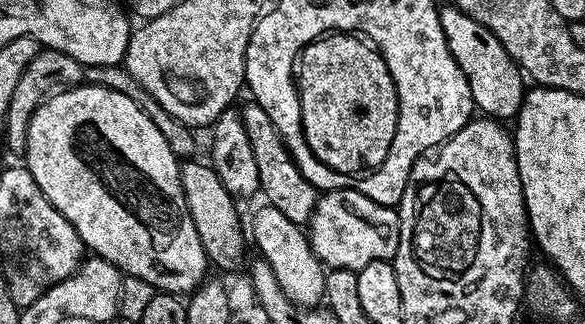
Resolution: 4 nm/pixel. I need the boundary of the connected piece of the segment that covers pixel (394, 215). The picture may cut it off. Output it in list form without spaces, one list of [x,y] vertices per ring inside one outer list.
[[[341,187],[339,191],[325,191],[317,198],[306,232],[313,253],[325,268],[357,272],[370,265],[370,261],[395,260],[400,240],[400,212],[396,207],[383,207],[352,187]]]

